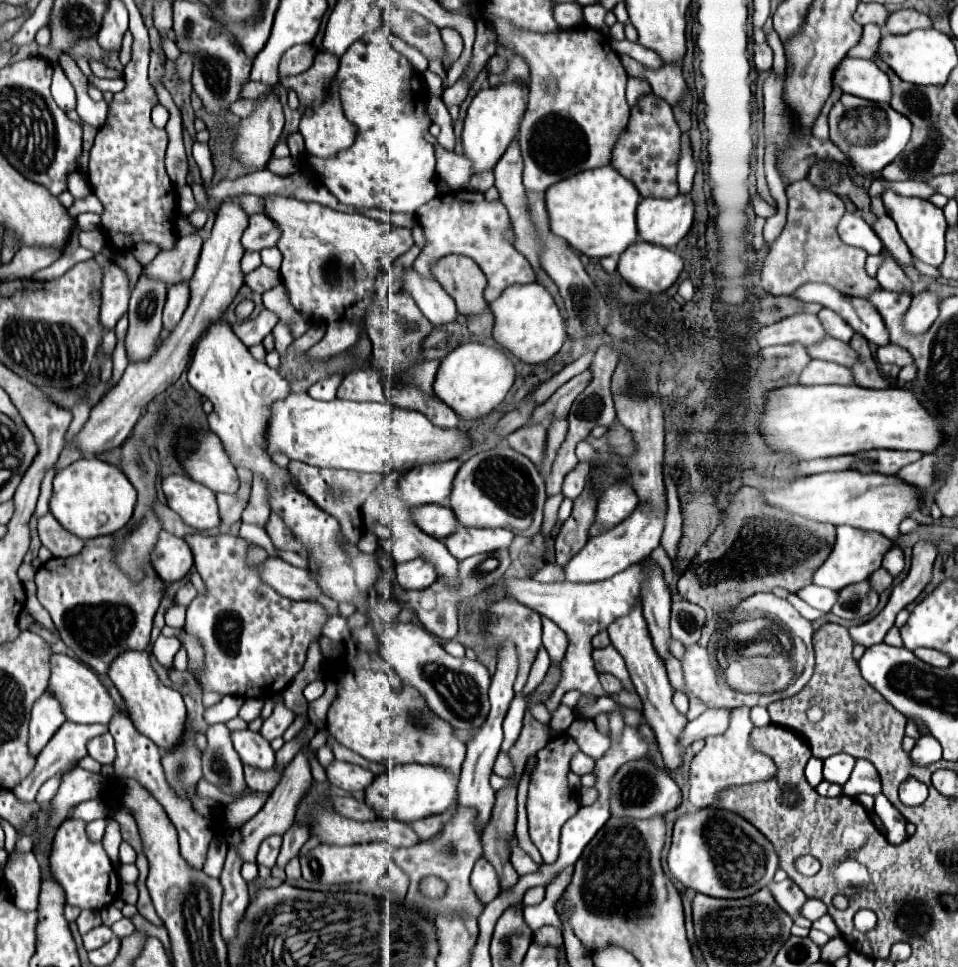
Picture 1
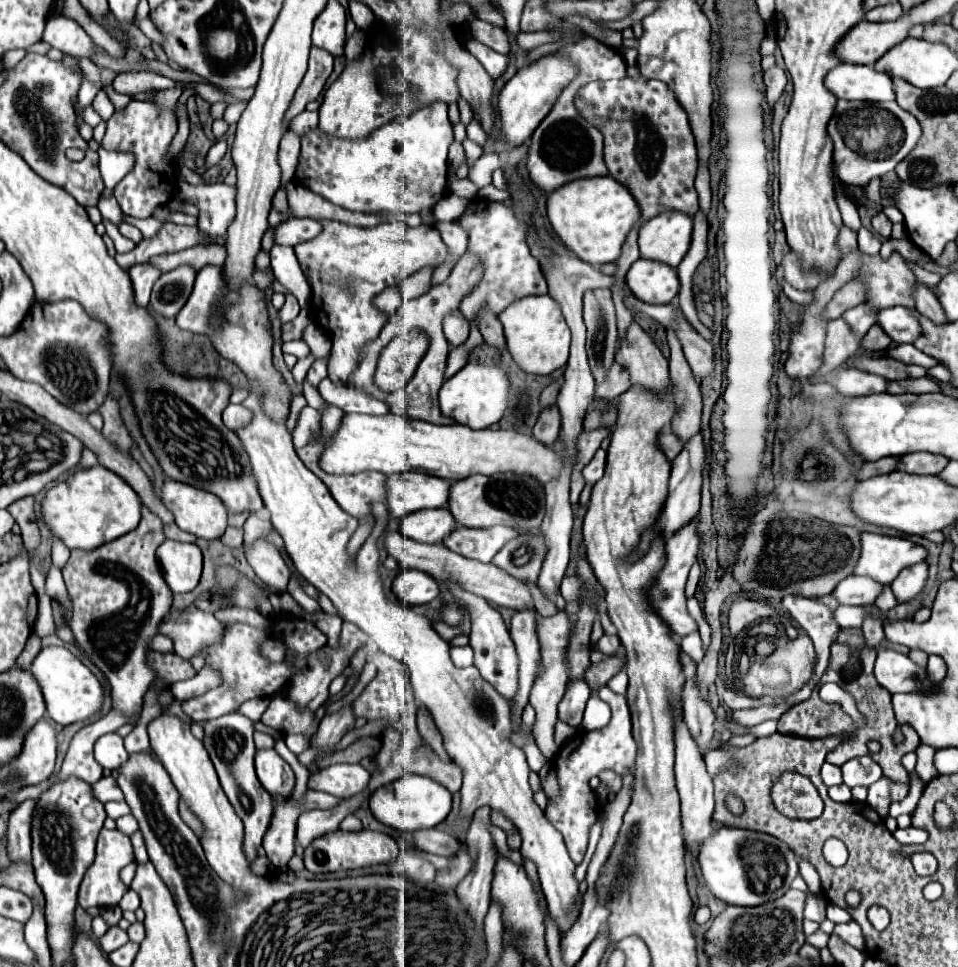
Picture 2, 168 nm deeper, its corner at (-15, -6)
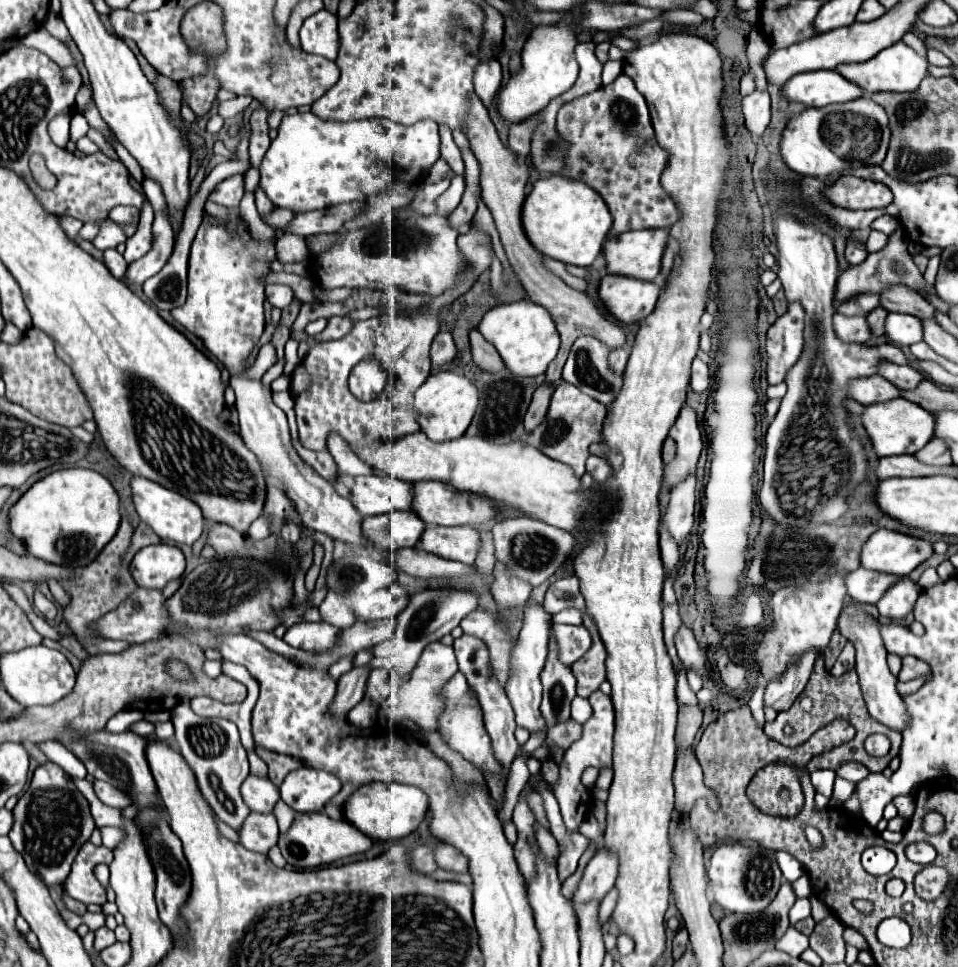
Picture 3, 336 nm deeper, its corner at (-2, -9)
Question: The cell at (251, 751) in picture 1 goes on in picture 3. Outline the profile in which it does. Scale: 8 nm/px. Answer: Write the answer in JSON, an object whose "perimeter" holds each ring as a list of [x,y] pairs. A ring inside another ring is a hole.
{"perimeter":[[[248,776],[242,782],[240,794],[250,812],[256,814],[270,814],[280,798],[278,788],[268,778],[258,778],[258,776]]]}

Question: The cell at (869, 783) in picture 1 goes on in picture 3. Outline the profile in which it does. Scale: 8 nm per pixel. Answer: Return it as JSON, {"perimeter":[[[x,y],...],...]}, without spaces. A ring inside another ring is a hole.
{"perimeter":[[[898,796],[894,798],[894,804],[898,808],[898,816],[902,816],[904,820],[910,820],[914,814],[914,798],[912,796]]]}

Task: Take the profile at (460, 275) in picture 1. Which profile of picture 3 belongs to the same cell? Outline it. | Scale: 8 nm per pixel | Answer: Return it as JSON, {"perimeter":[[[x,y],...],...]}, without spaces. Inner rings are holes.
{"perimeter":[[[478,330],[470,332],[470,344],[472,344],[472,354],[474,354],[474,364],[480,366],[484,372],[500,372],[504,370],[504,362],[496,348],[482,338]]]}

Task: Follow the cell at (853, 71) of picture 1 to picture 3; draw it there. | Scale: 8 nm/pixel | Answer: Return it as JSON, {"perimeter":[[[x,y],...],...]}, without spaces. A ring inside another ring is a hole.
{"perimeter":[[[814,70],[790,78],[782,86],[782,96],[788,102],[798,102],[806,108],[822,108],[828,104],[850,102],[864,96],[864,92],[836,70]]]}

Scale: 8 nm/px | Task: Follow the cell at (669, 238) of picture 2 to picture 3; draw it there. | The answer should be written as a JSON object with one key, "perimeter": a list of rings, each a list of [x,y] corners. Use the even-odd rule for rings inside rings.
{"perimeter":[[[662,228],[654,230],[634,230],[634,232],[622,232],[616,236],[610,236],[604,242],[606,254],[606,272],[608,274],[620,274],[620,276],[632,276],[638,280],[656,280],[660,272],[660,262],[664,254],[664,246],[668,242],[668,232]]]}

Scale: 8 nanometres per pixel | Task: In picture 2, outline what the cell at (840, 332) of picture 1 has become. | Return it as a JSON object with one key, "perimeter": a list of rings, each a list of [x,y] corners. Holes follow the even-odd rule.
{"perimeter":[[[863,303],[863,305],[859,305],[859,307],[853,307],[853,309],[845,311],[845,313],[841,315],[841,319],[851,327],[851,331],[853,331],[859,339],[863,339],[863,335],[869,331],[869,327],[875,325],[875,311],[877,311],[877,309],[867,307],[867,303]]]}

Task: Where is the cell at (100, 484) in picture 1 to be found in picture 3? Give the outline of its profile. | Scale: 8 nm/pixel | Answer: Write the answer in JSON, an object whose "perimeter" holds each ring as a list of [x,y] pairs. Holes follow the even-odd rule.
{"perimeter":[[[86,468],[56,470],[34,482],[8,510],[8,530],[28,546],[28,554],[66,568],[86,566],[114,538],[120,526],[120,498],[112,484]]]}

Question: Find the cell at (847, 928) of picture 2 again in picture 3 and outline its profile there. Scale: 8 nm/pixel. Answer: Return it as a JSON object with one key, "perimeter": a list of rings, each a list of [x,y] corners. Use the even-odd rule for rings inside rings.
{"perimeter":[[[846,928],[846,930],[844,930],[844,940],[846,940],[848,944],[856,946],[858,950],[868,950],[868,942],[866,942],[866,938],[864,938],[860,932],[856,932],[854,928]]]}

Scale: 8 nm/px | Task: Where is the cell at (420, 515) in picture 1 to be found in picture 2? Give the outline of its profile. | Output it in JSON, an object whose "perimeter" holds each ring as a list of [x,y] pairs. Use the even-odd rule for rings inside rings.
{"perimeter":[[[447,507],[417,511],[401,519],[401,533],[419,543],[443,543],[455,527],[457,523]]]}

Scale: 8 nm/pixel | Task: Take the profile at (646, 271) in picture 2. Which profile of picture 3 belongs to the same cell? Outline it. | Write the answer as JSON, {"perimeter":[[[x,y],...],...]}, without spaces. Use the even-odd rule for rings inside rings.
{"perimeter":[[[604,276],[598,288],[606,310],[622,324],[644,320],[654,310],[658,294],[660,286],[656,282],[624,276]]]}

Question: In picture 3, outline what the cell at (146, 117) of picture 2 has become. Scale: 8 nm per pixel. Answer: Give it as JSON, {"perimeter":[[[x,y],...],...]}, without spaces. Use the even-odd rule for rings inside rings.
{"perimeter":[[[116,206],[114,210],[110,210],[108,218],[118,224],[136,224],[140,218],[140,210],[134,206]]]}

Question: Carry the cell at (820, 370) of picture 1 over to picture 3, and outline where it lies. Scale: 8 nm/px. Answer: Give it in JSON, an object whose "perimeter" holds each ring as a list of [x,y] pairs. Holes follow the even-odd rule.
{"perimeter":[[[866,376],[850,382],[850,396],[860,402],[860,404],[878,404],[878,402],[888,402],[894,398],[902,396],[902,390],[896,388],[892,382],[888,382],[882,376]]]}

